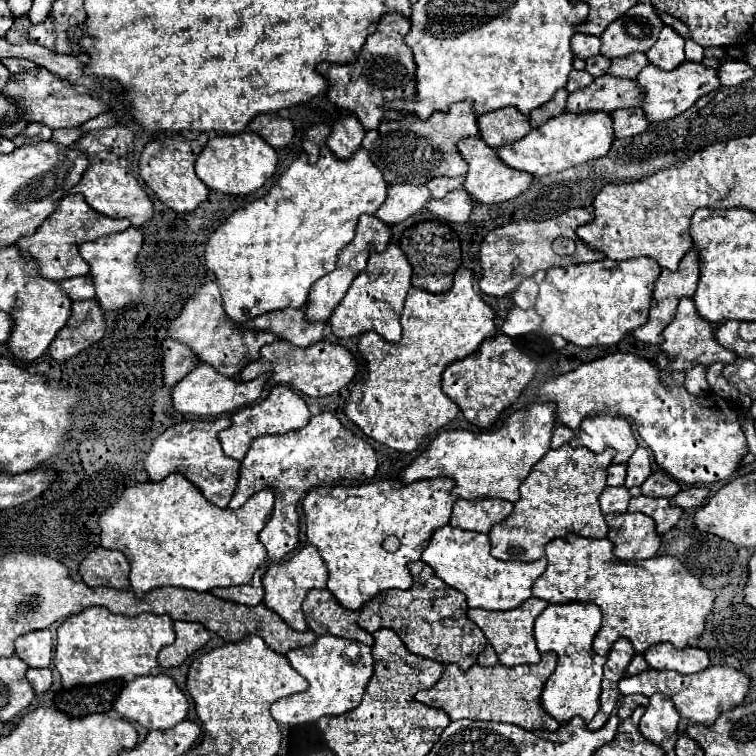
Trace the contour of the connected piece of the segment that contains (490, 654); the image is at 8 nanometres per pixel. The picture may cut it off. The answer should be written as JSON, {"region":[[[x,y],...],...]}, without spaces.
{"region":[[[486,646],[486,648],[478,654],[478,662],[476,662],[476,664],[480,664],[480,666],[496,666],[496,664],[498,664],[498,656],[496,656],[494,648],[492,648],[492,646]]]}

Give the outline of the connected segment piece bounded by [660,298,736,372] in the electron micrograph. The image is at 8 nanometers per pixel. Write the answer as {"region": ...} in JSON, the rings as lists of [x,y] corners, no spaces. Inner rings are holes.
{"region":[[[682,298],[676,310],[676,318],[666,326],[664,330],[664,342],[660,344],[660,350],[672,360],[670,368],[666,368],[668,372],[674,370],[690,370],[692,366],[710,366],[714,362],[724,362],[730,364],[736,360],[736,354],[722,348],[716,338],[714,338],[714,330],[710,322],[704,322],[702,318],[698,318],[698,312],[694,310],[694,302],[692,298]]]}

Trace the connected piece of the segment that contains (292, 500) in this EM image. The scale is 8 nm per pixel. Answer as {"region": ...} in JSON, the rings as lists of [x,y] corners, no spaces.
{"region":[[[322,412],[312,416],[308,426],[286,432],[278,436],[260,436],[252,442],[248,454],[240,464],[240,478],[238,488],[228,504],[230,510],[240,508],[252,494],[260,492],[262,488],[272,488],[274,492],[274,514],[268,524],[260,532],[260,542],[268,552],[268,558],[280,562],[288,552],[294,550],[298,544],[298,502],[302,496],[318,486],[330,486],[342,478],[364,482],[370,480],[376,472],[376,452],[350,430],[340,426],[340,420],[330,414]]]}

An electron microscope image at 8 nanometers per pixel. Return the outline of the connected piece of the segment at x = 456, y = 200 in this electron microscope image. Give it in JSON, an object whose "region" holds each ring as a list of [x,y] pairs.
{"region":[[[456,190],[440,200],[428,200],[424,208],[444,224],[462,224],[470,216],[472,198],[466,190]]]}

